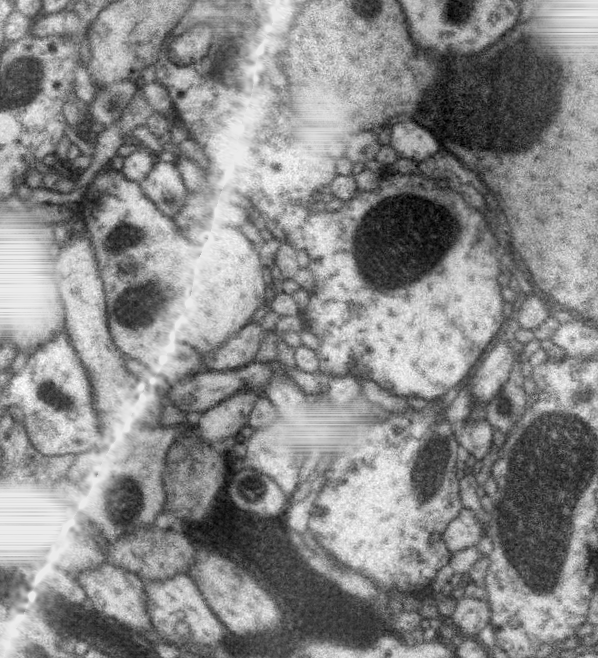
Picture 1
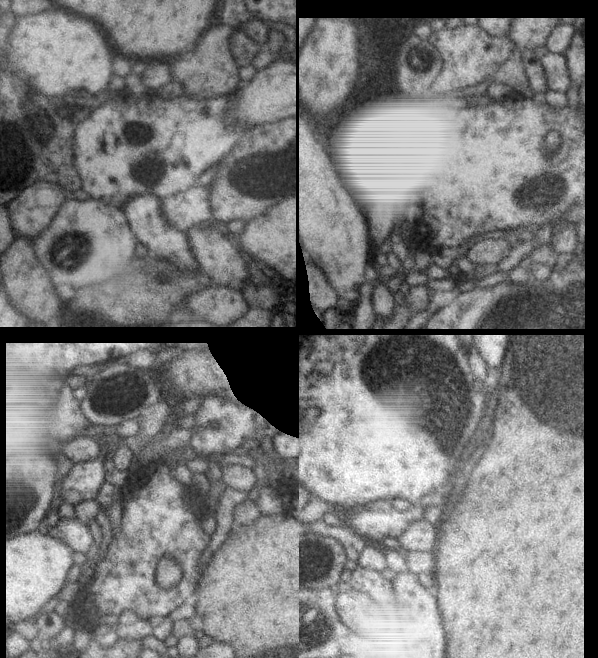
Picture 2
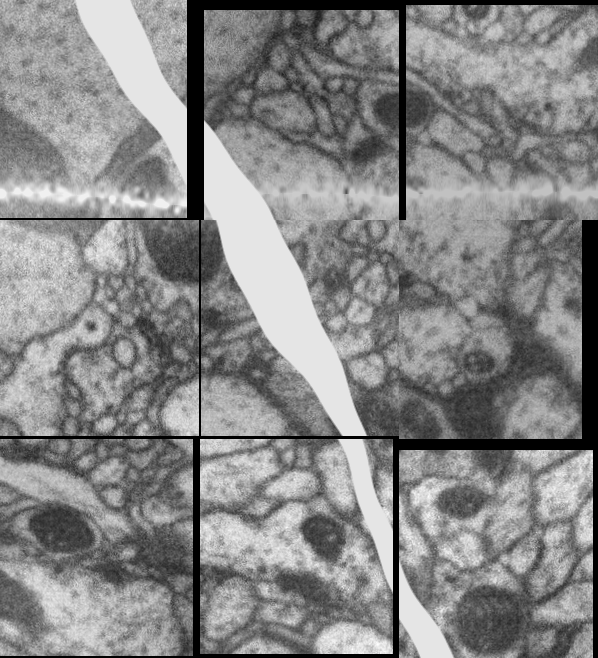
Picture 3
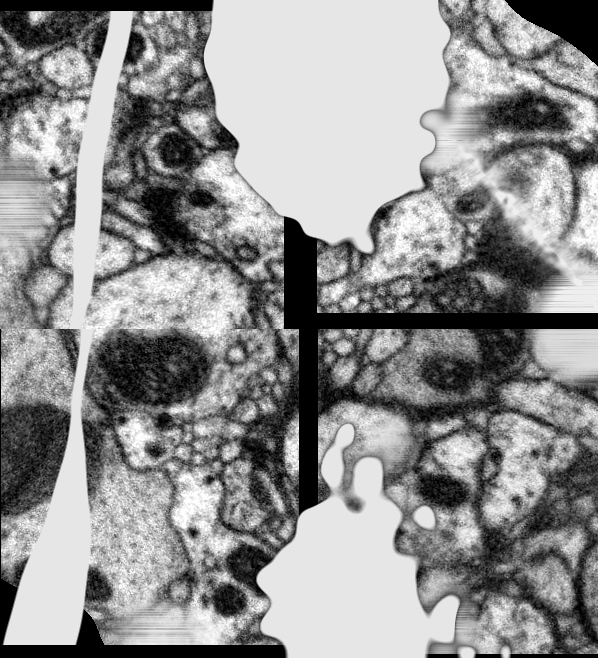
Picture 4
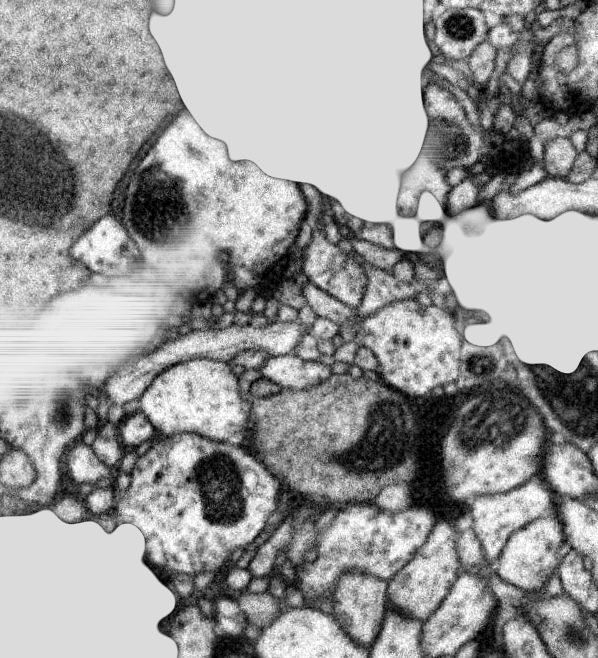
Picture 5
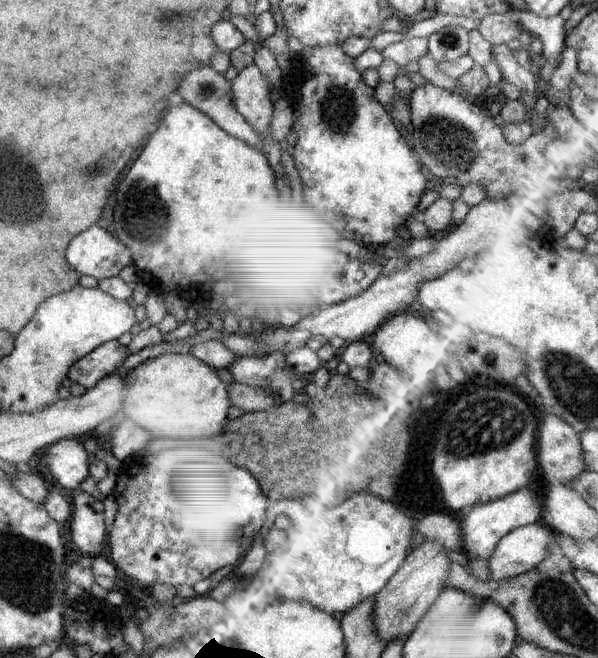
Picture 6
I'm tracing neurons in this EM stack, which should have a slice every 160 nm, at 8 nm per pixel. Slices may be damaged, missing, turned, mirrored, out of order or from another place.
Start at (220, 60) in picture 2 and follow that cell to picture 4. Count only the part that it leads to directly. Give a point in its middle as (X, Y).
(548, 576)

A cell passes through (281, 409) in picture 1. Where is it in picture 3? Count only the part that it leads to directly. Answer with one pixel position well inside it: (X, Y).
(354, 341)

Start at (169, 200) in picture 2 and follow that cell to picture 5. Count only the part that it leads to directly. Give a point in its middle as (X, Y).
(191, 502)

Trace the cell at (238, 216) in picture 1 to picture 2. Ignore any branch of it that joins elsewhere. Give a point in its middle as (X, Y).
(78, 538)

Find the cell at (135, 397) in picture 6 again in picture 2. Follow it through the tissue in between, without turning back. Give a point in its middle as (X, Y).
(10, 579)

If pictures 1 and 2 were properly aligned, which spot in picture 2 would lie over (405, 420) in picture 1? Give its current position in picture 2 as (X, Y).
(550, 155)

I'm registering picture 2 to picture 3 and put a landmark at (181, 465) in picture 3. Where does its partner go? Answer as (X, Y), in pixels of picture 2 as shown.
(38, 510)

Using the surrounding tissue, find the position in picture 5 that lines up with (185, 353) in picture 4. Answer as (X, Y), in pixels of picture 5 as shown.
(203, 227)

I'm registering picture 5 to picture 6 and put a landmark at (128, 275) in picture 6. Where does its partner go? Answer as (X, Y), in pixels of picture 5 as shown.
(132, 269)

